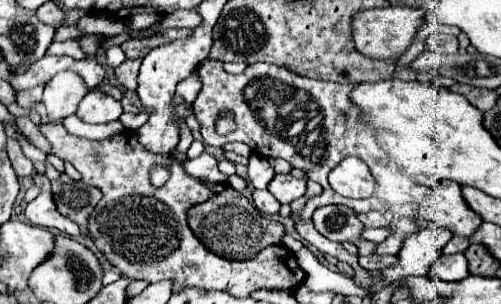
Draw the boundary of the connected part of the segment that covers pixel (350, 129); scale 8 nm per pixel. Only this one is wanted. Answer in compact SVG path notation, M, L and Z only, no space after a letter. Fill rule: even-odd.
M204 59L194 69L194 75L202 81L202 91L200 97L196 97L194 101L194 111L198 123L202 125L200 133L206 145L222 147L232 141L242 141L256 155L282 157L292 163L292 167L302 169L312 181L322 185L323 192L319 196L308 200L298 213L292 213L296 221L310 223L318 207L344 203L348 207L354 207L356 211L392 211L394 215L410 217L422 223L434 223L442 229L452 231L454 235L464 237L472 235L472 231L476 231L476 227L482 223L482 219L468 205L464 205L458 183L442 181L438 187L418 185L408 179L398 167L394 167L392 161L388 161L388 155L380 149L372 135L372 127L360 127L360 123L356 123L356 107L348 99L352 85L308 79L272 63L254 63L248 65L242 75L230 75L222 69L222 61L214 59ZM298 105L300 113L292 113ZM222 109L230 109L238 123L236 131L228 135L218 135L214 129L214 119ZM346 157L360 157L368 165L378 183L378 195L374 197L374 201L364 203L346 199L342 195L336 195L328 185L328 173Z

